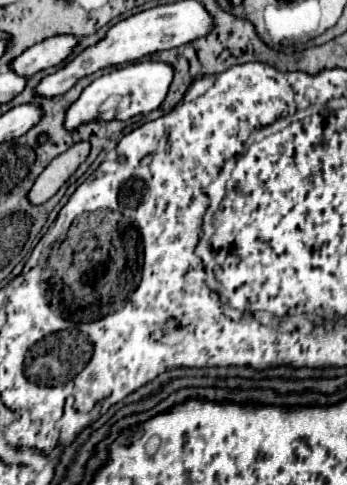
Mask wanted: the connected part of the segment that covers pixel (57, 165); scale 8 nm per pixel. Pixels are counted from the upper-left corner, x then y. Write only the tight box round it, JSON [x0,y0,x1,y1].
[28,142,90,204]

